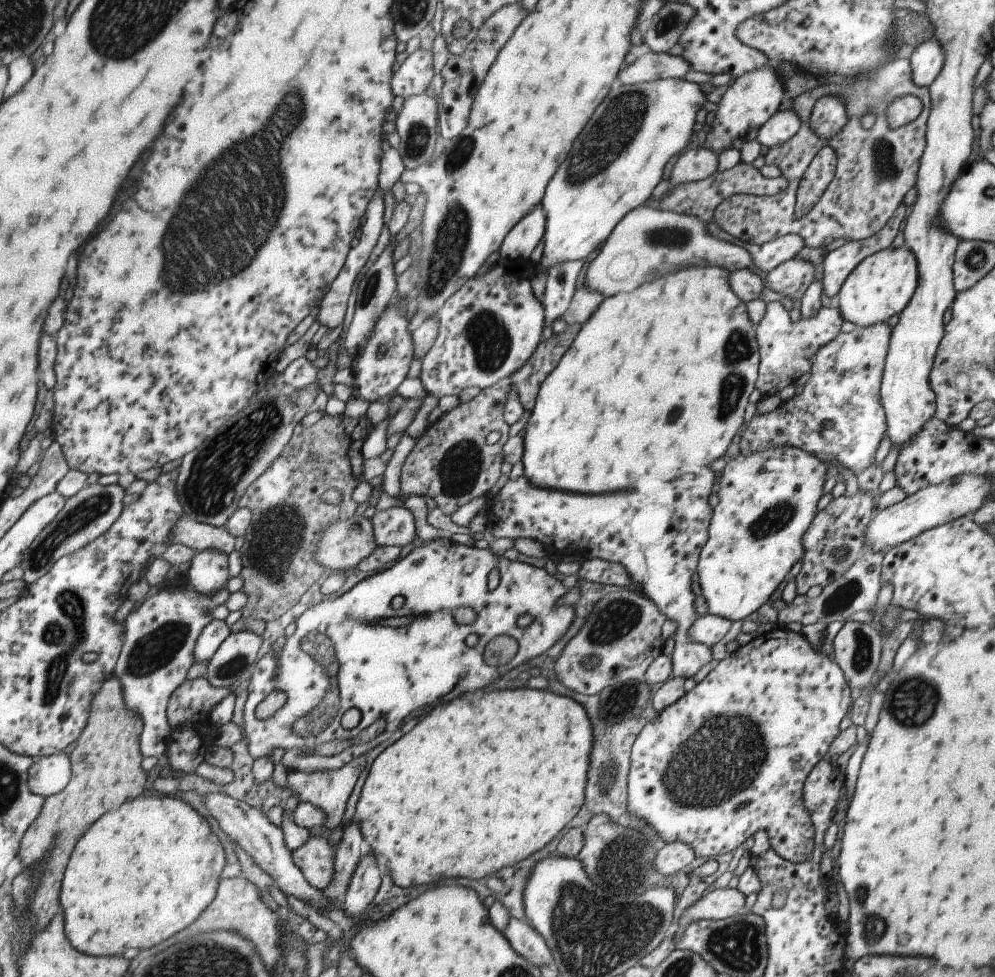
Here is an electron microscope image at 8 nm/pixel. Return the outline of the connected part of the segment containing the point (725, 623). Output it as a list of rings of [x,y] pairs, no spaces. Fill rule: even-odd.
[[[707,614],[699,616],[698,620],[690,626],[688,634],[692,642],[706,644],[712,649],[712,646],[720,642],[732,627],[733,621],[730,618],[722,618],[716,614]]]

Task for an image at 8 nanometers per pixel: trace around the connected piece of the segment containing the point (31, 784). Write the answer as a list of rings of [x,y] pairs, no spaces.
[[[63,752],[37,757],[28,770],[28,788],[32,794],[46,799],[64,790],[70,782],[71,774],[69,756]]]

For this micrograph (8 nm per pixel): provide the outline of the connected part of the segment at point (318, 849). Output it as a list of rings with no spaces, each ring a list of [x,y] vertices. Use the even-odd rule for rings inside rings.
[[[310,836],[304,844],[291,851],[294,864],[304,874],[310,886],[322,890],[332,882],[336,854],[326,836]]]

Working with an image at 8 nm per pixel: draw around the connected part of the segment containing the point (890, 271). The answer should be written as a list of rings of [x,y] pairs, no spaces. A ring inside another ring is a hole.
[[[891,246],[880,252],[867,256],[849,275],[838,293],[838,310],[844,320],[854,322],[858,327],[874,326],[886,323],[893,316],[899,316],[908,306],[918,284],[918,269],[916,257],[908,248]]]

